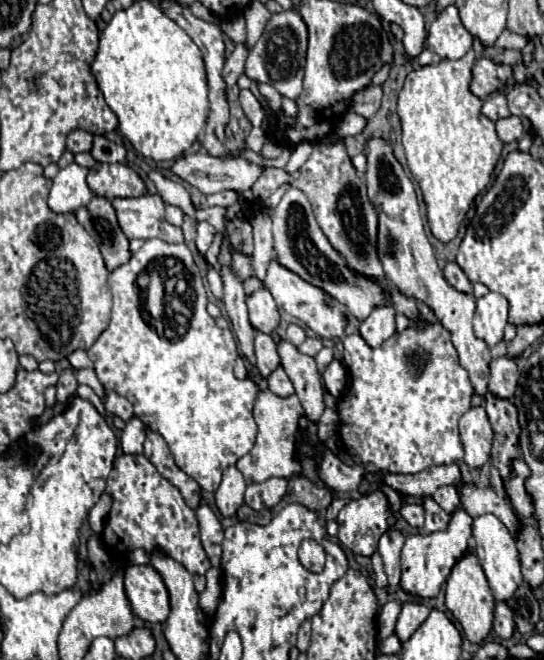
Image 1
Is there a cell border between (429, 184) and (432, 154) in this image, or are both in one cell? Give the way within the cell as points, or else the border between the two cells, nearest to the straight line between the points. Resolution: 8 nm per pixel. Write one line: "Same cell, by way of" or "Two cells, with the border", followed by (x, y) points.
Same cell, by way of (427, 167)

